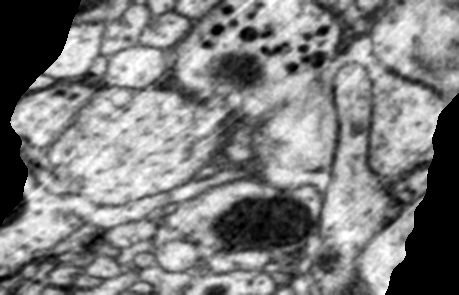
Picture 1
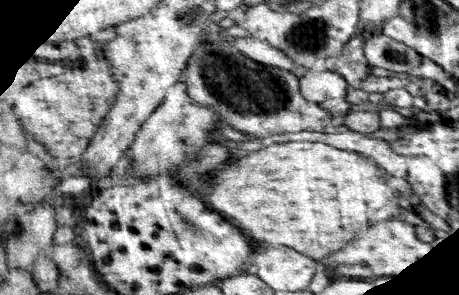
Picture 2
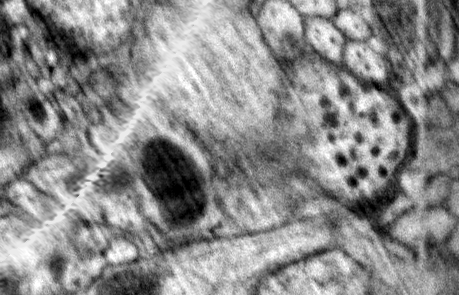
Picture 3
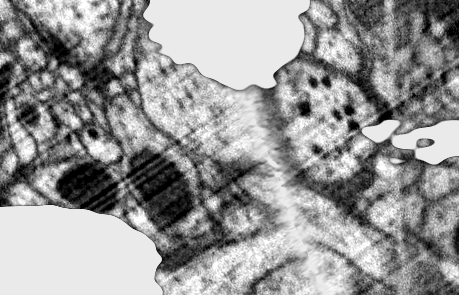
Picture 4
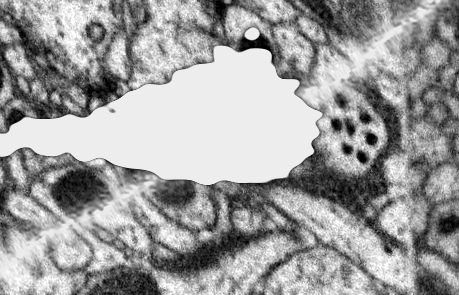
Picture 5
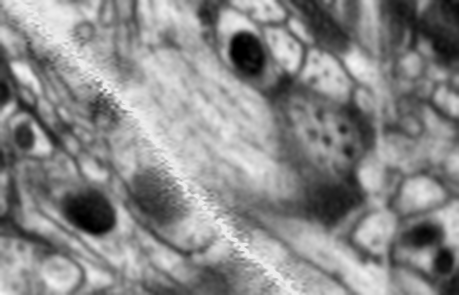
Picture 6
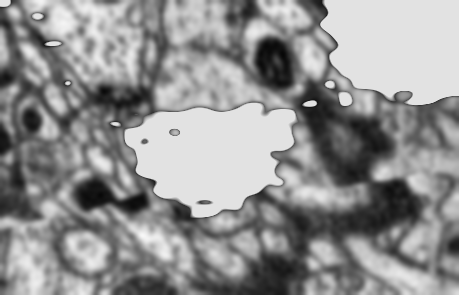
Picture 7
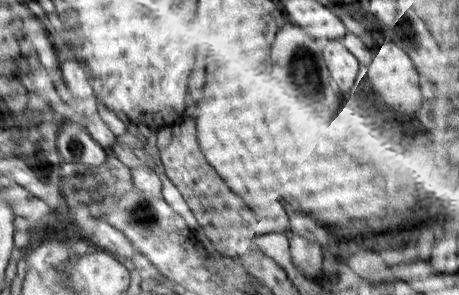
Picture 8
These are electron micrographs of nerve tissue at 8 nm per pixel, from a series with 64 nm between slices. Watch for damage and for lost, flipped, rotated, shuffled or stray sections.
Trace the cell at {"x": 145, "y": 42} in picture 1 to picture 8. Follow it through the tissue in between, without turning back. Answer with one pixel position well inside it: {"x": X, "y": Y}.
{"x": 344, "y": 68}

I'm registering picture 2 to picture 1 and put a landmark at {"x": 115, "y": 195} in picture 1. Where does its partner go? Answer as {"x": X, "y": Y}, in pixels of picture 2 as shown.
{"x": 362, "y": 158}

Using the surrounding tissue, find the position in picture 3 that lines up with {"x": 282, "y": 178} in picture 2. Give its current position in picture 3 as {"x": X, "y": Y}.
{"x": 209, "y": 83}

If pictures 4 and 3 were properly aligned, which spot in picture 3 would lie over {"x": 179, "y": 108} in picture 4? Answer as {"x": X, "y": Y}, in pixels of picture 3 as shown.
{"x": 199, "y": 100}

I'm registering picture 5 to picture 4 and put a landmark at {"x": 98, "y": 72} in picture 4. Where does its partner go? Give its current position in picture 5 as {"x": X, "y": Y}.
{"x": 86, "y": 74}

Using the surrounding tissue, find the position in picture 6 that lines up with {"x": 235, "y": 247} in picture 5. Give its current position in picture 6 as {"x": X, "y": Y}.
{"x": 227, "y": 268}

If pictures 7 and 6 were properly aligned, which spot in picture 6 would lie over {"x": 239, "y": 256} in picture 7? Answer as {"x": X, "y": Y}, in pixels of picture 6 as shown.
{"x": 209, "y": 273}

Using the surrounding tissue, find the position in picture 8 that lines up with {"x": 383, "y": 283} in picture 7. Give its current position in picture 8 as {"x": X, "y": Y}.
{"x": 416, "y": 290}

